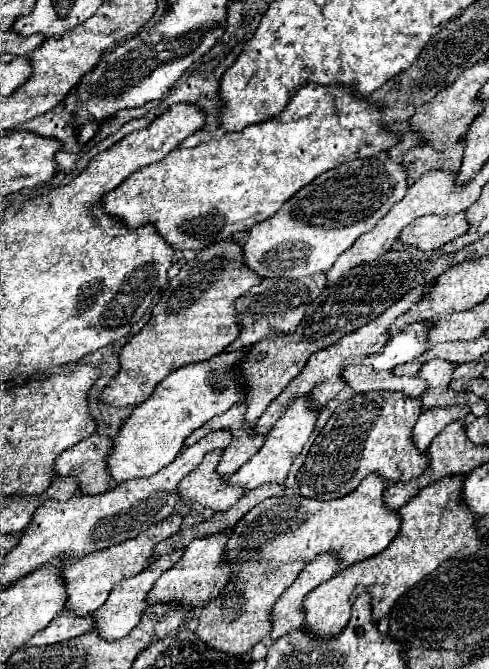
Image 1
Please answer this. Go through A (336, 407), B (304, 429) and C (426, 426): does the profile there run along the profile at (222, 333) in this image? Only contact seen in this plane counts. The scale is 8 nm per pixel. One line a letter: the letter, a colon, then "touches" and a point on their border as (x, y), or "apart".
A: apart
B: apart
C: apart

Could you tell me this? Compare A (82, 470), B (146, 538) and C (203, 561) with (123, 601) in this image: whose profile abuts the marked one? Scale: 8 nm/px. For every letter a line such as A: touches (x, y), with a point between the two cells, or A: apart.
A: apart
B: touches (119, 582)
C: touches (159, 576)

